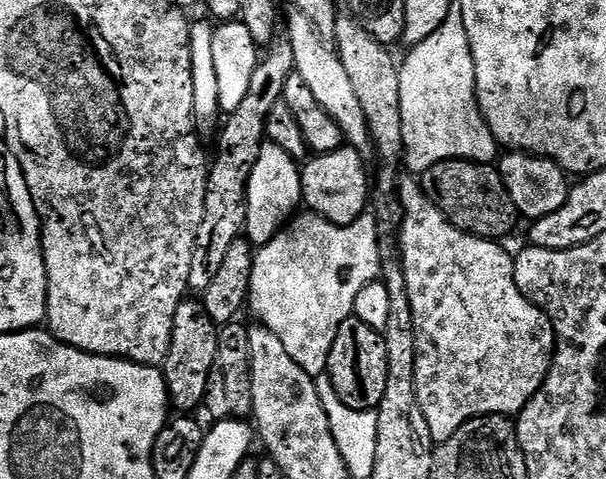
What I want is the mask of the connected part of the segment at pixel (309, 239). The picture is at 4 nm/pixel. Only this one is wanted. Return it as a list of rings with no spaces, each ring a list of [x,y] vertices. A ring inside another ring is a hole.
[[[303,211],[292,216],[279,234],[256,252],[249,309],[255,312],[258,324],[281,339],[301,370],[315,378],[327,372],[337,331],[353,316],[361,287],[380,273],[379,223],[374,212],[364,212],[348,225],[335,225],[316,213]]]

